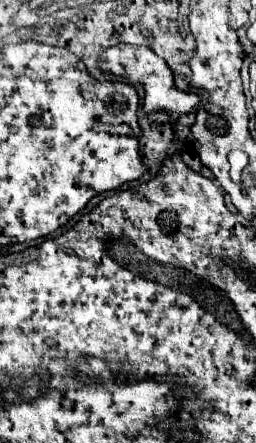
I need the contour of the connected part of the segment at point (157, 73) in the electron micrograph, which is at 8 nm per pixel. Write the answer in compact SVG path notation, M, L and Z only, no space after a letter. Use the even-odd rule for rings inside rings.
M115 44L111 48L107 48L99 56L99 68L103 72L111 72L115 76L125 76L131 82L143 84L145 86L145 100L143 100L145 112L165 110L165 112L171 114L171 120L175 120L179 114L189 112L199 102L199 96L187 94L187 92L181 92L181 90L175 88L173 72L165 64L165 60L161 60L151 48L147 48L143 44Z

